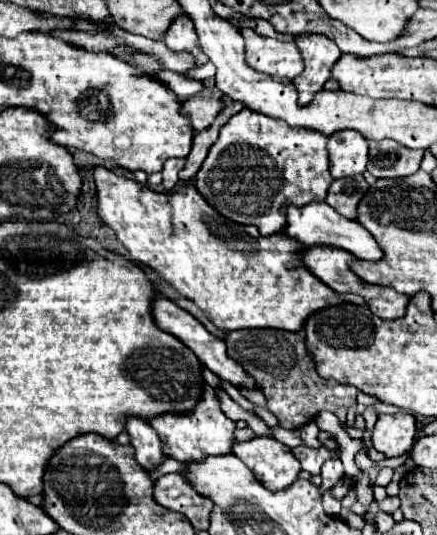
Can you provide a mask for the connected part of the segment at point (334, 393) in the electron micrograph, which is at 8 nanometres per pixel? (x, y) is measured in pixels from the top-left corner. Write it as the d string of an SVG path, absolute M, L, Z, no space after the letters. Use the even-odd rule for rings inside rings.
M240 329L226 335L226 345L232 357L236 357L244 371L250 373L258 389L266 395L268 411L274 413L284 429L300 429L310 423L322 409L336 411L338 407L356 405L356 387L336 381L320 379L314 371L312 357L306 353L304 331L280 331L280 329Z

